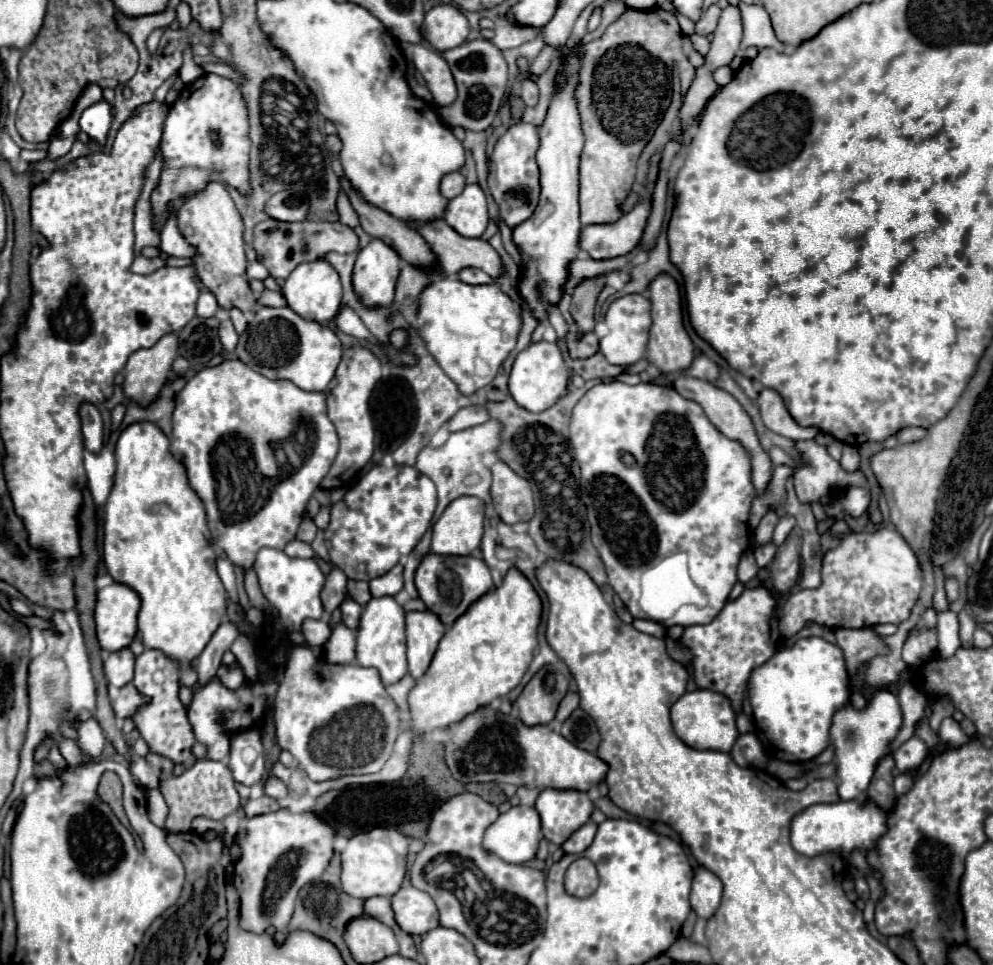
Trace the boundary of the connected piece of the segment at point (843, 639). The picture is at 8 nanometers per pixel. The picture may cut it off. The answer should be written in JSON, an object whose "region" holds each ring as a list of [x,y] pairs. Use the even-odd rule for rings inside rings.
{"region":[[[837,629],[837,645],[843,651],[845,667],[849,677],[857,675],[857,667],[875,655],[887,653],[887,647],[881,643],[881,637],[871,629]]]}

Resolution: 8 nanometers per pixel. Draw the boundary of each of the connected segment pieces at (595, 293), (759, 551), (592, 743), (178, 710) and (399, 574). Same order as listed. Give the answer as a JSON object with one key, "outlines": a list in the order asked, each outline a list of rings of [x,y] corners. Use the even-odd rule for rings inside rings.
{"outlines":[[[[599,275],[595,279],[583,279],[575,289],[573,289],[573,301],[571,301],[571,315],[577,321],[577,329],[583,333],[593,331],[593,313],[595,313],[595,303],[605,287],[605,275]]],[[[773,543],[765,545],[765,547],[755,547],[755,561],[757,561],[757,567],[767,567],[771,563],[771,559],[775,557],[775,551],[777,547]]],[[[575,709],[571,713],[571,717],[563,723],[561,735],[571,741],[573,745],[595,753],[599,747],[599,731],[595,721],[583,711],[583,709]]],[[[147,649],[135,659],[135,677],[131,683],[141,695],[149,699],[131,717],[135,729],[147,741],[149,751],[171,759],[175,765],[181,765],[183,769],[193,767],[197,763],[197,757],[193,753],[195,735],[187,719],[187,711],[179,699],[179,667],[171,659],[167,659],[161,651]]],[[[397,563],[391,571],[385,575],[369,581],[371,595],[373,597],[383,597],[383,595],[397,595],[403,589],[403,567]]]]}

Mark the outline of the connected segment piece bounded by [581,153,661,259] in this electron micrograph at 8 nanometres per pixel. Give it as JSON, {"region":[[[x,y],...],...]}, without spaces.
{"region":[[[655,153],[649,159],[649,173],[647,173],[647,181],[645,181],[645,189],[647,195],[625,215],[621,215],[621,219],[617,219],[615,223],[607,223],[607,225],[589,225],[583,229],[581,233],[581,249],[585,249],[593,259],[613,259],[613,257],[623,257],[629,255],[643,237],[645,225],[647,225],[647,217],[651,213],[651,185],[657,181],[657,171],[659,171],[659,161],[661,161],[661,153]]]}

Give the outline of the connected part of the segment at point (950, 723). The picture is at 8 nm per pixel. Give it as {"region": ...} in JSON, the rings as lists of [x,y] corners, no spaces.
{"region":[[[947,717],[941,722],[939,739],[949,747],[959,747],[965,741],[971,741],[971,738],[961,731],[961,725],[953,717]]]}

